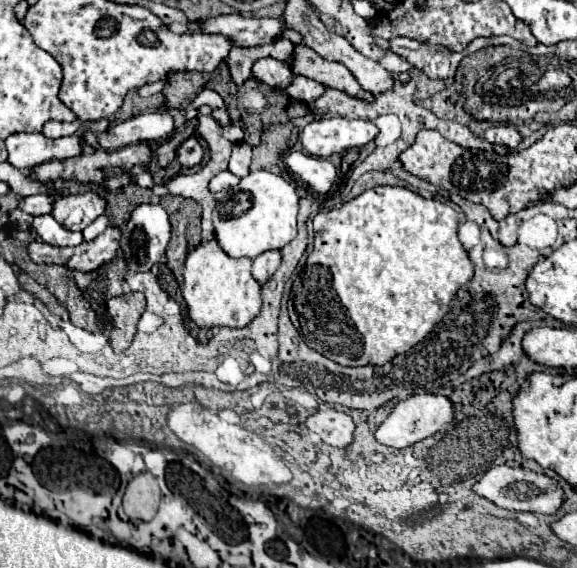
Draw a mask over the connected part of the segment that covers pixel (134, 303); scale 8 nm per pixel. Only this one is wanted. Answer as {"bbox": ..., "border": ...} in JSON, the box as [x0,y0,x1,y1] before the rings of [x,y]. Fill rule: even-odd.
{"bbox":[98,292,146,352],"border":[[[126,292],[106,300],[98,310],[98,328],[110,340],[114,352],[124,352],[136,334],[138,320],[146,308],[146,298],[140,292]]]}

